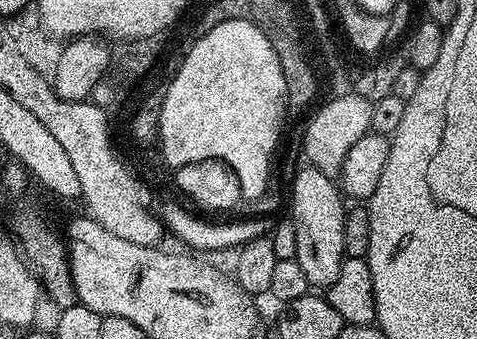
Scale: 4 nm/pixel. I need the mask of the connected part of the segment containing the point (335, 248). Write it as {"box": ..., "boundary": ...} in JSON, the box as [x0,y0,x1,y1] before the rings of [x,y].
{"box":[288,167,347,287],"boundary":[[[305,167],[294,177],[294,194],[289,194],[288,209],[289,216],[294,218],[296,223],[296,255],[294,260],[300,263],[304,275],[308,275],[308,283],[311,287],[329,287],[336,283],[336,275],[340,275],[340,267],[346,257],[344,251],[344,219],[346,218],[347,206],[342,206],[344,202],[343,194],[339,186],[328,175],[324,175],[319,169]]]}

